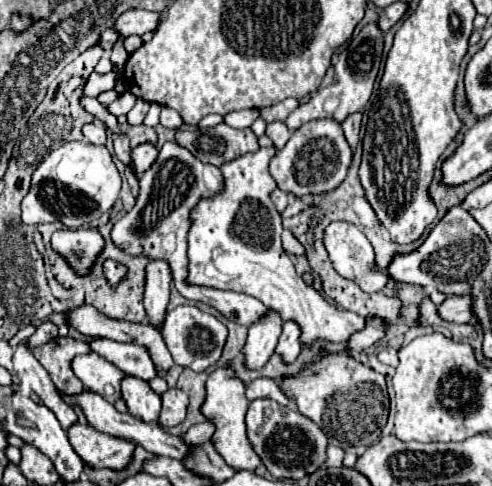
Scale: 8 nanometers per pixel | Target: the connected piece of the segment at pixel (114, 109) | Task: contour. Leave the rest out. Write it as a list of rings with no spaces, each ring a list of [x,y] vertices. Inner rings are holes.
[[[127,91],[124,95],[120,96],[113,103],[109,104],[108,110],[116,117],[126,115],[134,106],[137,98]]]

